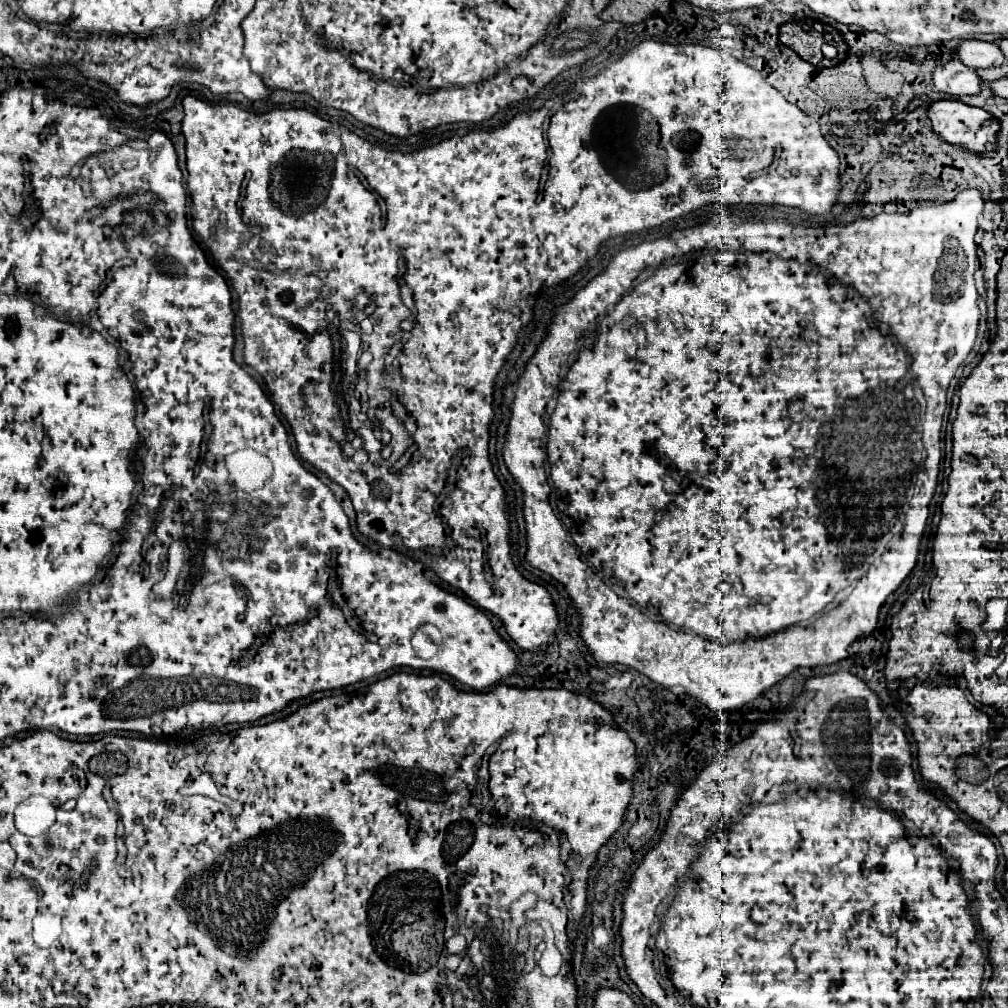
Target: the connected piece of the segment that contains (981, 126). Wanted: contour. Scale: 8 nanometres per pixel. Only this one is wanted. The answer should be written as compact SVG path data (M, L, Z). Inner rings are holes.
M940 100L940 102L934 102L928 110L928 116L932 120L932 128L938 136L942 136L948 144L954 144L954 146L960 146L960 148L966 148L974 154L986 154L986 146L988 144L996 144L998 142L998 130L1000 130L1000 122L988 114L986 110L982 108L976 108L976 106L968 106L960 100Z

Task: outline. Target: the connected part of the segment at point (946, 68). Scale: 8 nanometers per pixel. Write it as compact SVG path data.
M954 58L946 64L934 68L934 86L936 90L950 96L980 94L982 78L974 68L968 68L960 58Z

